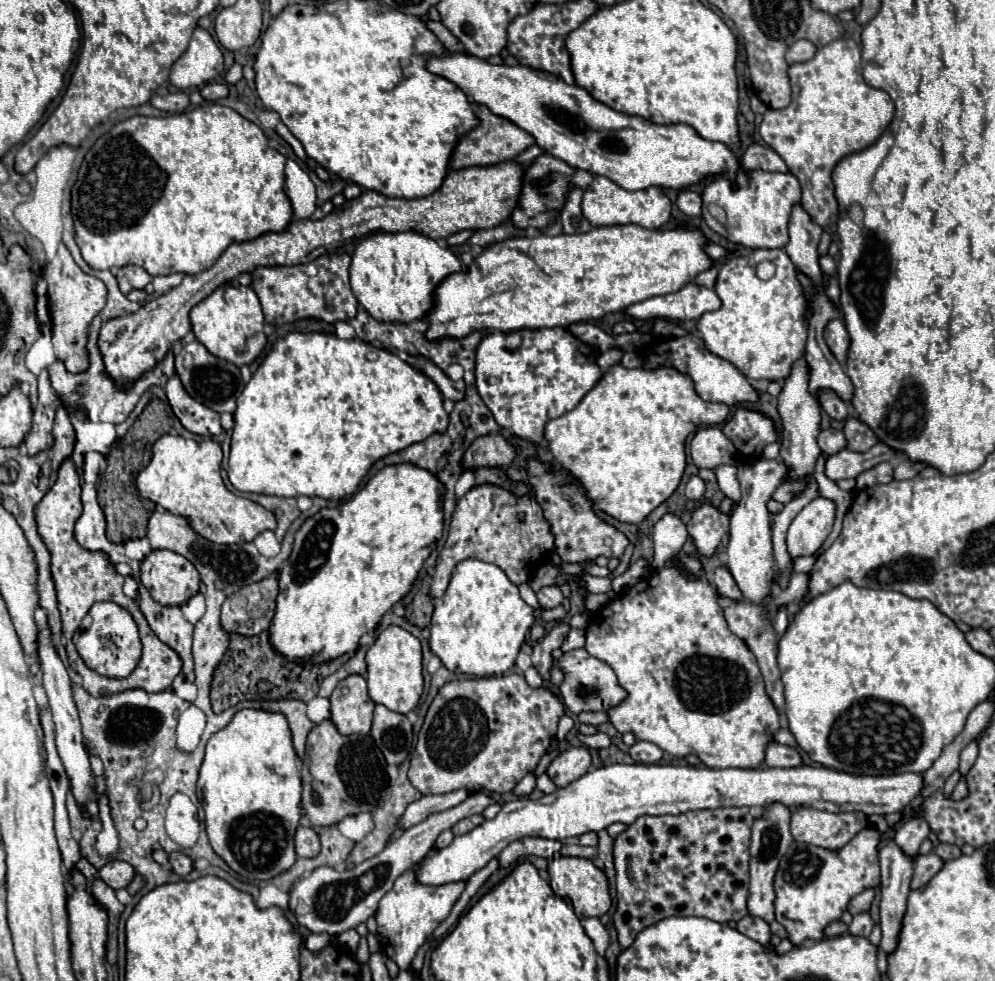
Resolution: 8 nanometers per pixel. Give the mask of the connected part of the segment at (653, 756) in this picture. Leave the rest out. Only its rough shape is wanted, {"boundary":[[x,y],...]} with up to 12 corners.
{"boundary":[[636,741],[628,753],[636,763],[658,763],[664,755],[648,741]]}

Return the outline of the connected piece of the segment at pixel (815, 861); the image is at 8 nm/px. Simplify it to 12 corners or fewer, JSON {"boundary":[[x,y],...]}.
{"boundary":[[874,827],[828,851],[790,843],[776,921],[794,945],[824,939],[852,897],[880,885]]}

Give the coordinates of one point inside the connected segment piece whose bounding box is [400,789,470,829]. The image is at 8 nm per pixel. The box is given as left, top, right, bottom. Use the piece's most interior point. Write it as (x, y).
(418, 811)

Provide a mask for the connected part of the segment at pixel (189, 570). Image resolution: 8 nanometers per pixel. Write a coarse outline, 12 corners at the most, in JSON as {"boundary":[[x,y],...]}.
{"boundary":[[168,549],[140,561],[142,583],[162,605],[200,589],[196,567]]}

